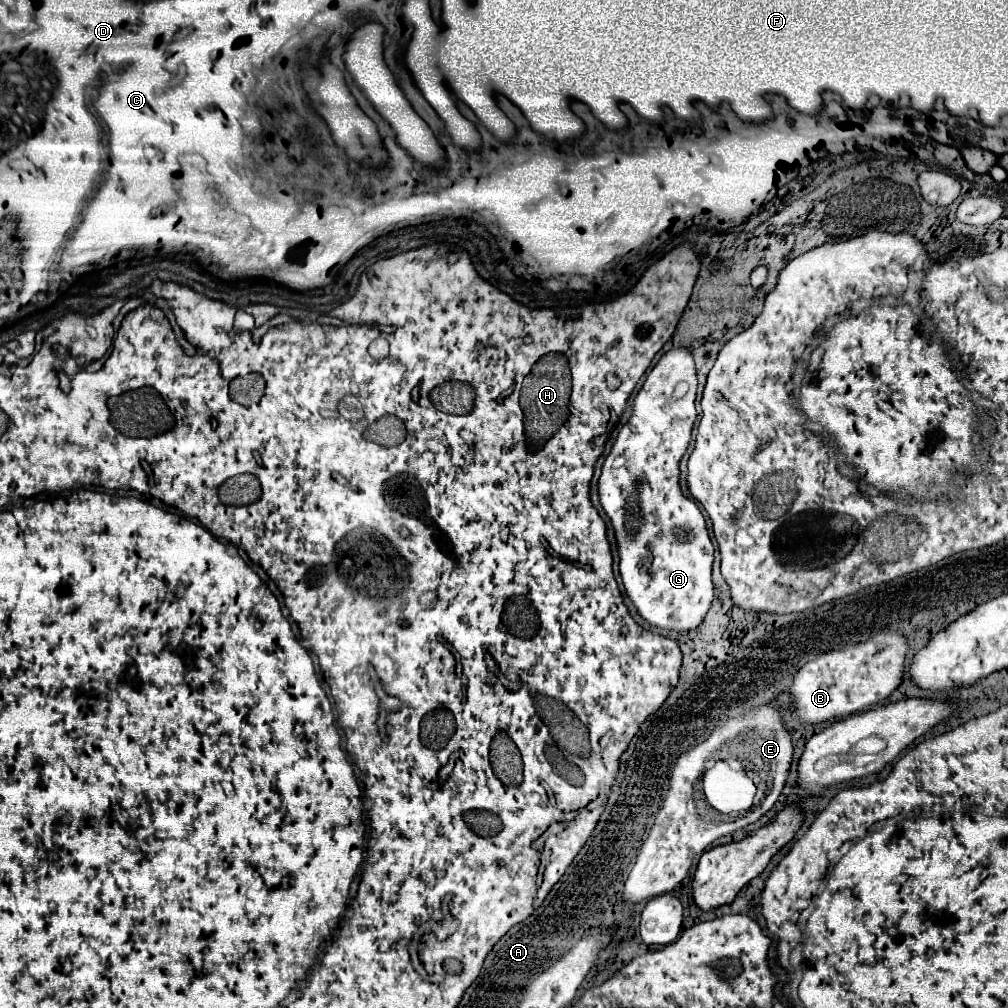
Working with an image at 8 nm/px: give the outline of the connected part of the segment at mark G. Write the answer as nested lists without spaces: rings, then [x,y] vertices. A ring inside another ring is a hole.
[[[678,348],[664,354],[658,364],[652,368],[648,378],[642,384],[642,390],[634,398],[630,420],[620,428],[618,438],[608,454],[602,476],[598,482],[600,502],[610,516],[618,546],[620,546],[620,576],[626,588],[628,598],[638,608],[640,616],[656,628],[662,630],[694,630],[706,616],[710,602],[714,598],[714,586],[710,580],[712,574],[712,560],[714,560],[714,546],[708,536],[706,520],[698,508],[698,504],[686,498],[680,490],[680,460],[690,444],[692,428],[696,420],[696,368],[690,350]],[[638,496],[638,508],[642,526],[636,532],[622,528],[624,512],[628,510],[628,498]]]

